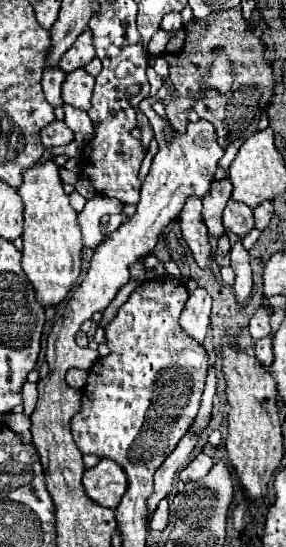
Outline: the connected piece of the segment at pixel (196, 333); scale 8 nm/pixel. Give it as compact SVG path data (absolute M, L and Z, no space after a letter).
M199 286L189 294L189 300L181 312L179 324L183 326L183 330L189 332L189 336L203 342L209 326L209 314L211 314L211 296L205 288Z

